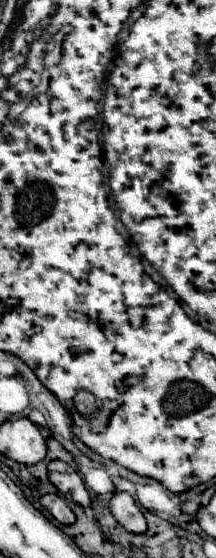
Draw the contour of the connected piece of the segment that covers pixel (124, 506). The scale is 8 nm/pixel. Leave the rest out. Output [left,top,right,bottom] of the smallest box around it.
[108,492,146,534]

